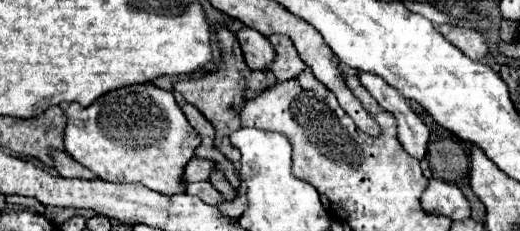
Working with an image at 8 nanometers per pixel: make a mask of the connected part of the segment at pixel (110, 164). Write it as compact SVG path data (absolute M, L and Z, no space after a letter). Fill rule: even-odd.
M137 84L129 88L119 88L103 94L91 106L83 108L71 102L65 110L67 126L65 126L65 152L95 172L101 180L109 182L139 182L151 190L161 194L185 192L185 184L181 182L181 174L185 164L193 158L193 150L199 146L199 134L187 122L183 110L175 102L173 94L161 90L153 84Z

